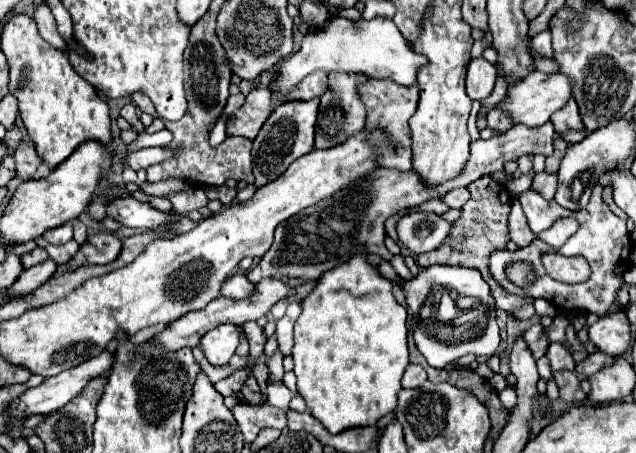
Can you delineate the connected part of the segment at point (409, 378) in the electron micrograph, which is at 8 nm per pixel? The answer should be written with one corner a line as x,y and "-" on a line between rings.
409,364
405,374
403,374
403,380
401,380
401,386
403,388
419,388
423,382
427,380
427,374
421,366
415,366
415,364

